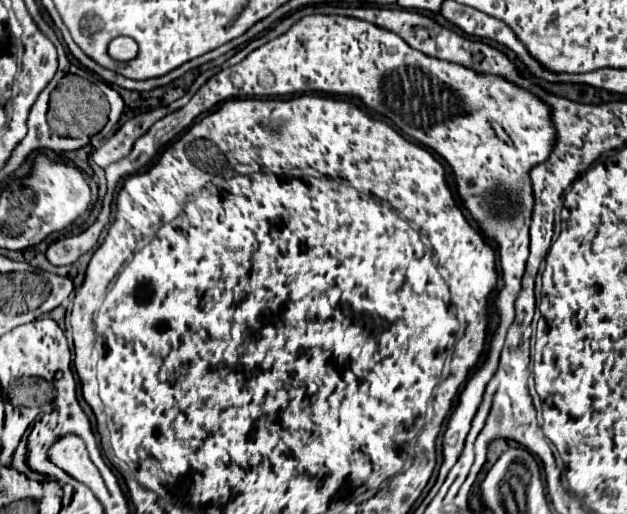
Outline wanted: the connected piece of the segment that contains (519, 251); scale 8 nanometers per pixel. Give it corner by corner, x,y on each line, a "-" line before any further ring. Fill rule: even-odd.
306,16
296,22
286,34
248,54
240,64
212,76
184,108
158,120
144,136
140,136
126,158
106,168
108,192
104,196
104,208
98,220
76,238
70,236
54,242
48,248
46,256
54,266
64,266
74,264
84,252
92,250
100,238
100,232
109,223
112,194
118,180
144,168
158,152
158,146
172,142
178,134
190,128
190,124
200,114
208,112
228,98
288,96
304,92
326,92
332,96
354,98
358,96
370,110
390,118
402,134
412,136
412,140
418,140
420,144
440,154
454,170
458,194
464,200
464,206
480,224
482,232
494,238
494,242
498,244
504,288
500,290
494,306
496,314
500,316
500,324
494,332
492,346
484,364
466,382
458,406
450,416
442,440
444,460
438,470
436,484
430,490
432,496
462,454
464,440
470,432
472,418
482,402
484,388
498,368
500,346
504,346
506,330
514,320
514,300
520,292
520,280
528,258
528,224
534,206
533,196
530,196
532,190
528,172
532,166
544,162
550,156
556,142
554,126
550,120
550,106
532,96
528,90
522,90
498,76
478,76
476,72
460,64
430,58
410,48
398,34
392,34
390,30
384,30
370,22
346,16
-
502,186
520,196
520,214
526,222
506,222
506,208
496,208
492,204
484,206
486,194
492,192
494,196
498,196
502,194

